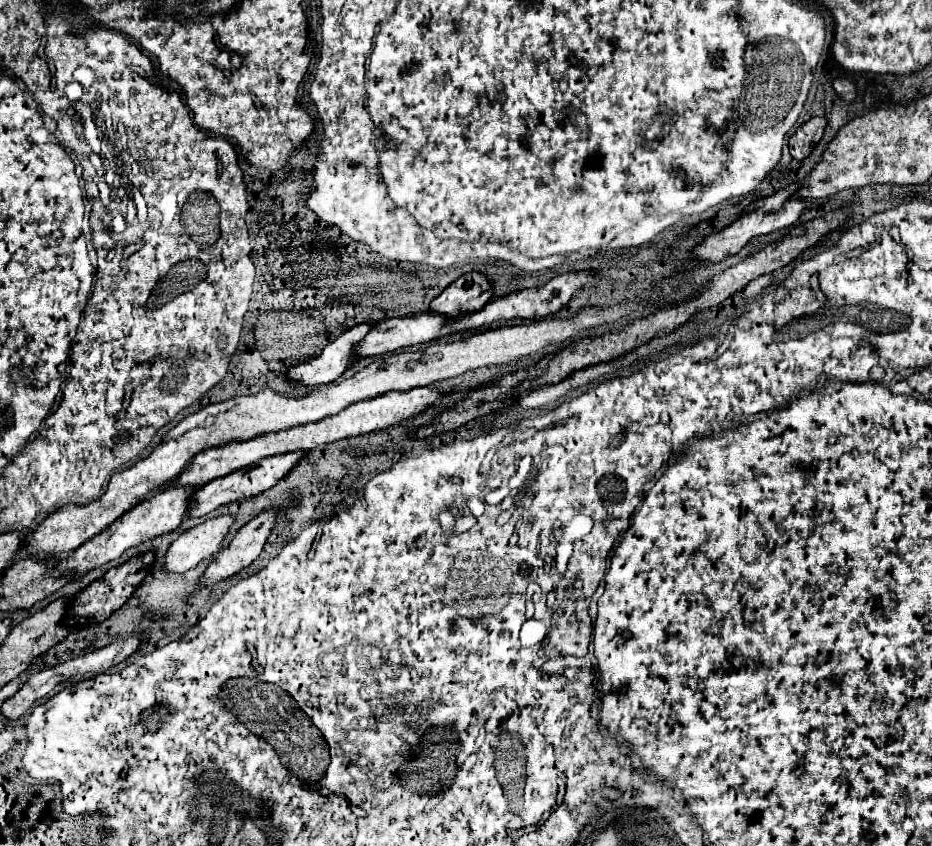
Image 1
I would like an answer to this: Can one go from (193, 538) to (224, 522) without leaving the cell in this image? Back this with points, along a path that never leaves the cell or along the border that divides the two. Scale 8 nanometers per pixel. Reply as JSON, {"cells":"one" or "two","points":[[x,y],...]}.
{"cells":"one","points":[[196,542]]}

